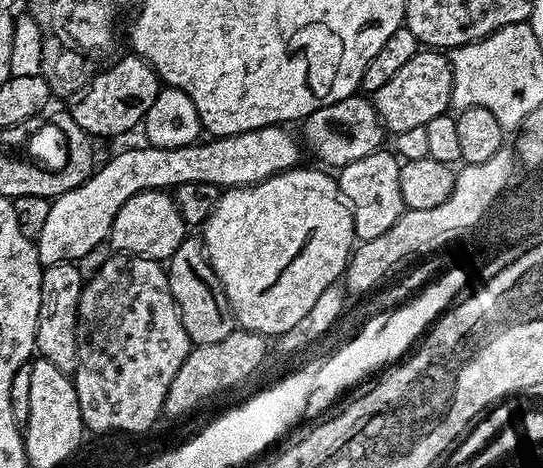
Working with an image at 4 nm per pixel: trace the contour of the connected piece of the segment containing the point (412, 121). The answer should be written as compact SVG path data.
M446 54L415 55L409 65L404 65L388 84L373 93L373 102L386 130L396 135L406 129L423 127L435 117L448 114L452 106L453 81L453 69Z

